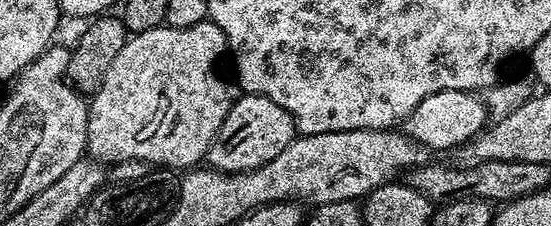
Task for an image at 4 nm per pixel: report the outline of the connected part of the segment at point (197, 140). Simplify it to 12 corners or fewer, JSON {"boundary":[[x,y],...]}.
{"boundary":[[211,19],[131,34],[87,156],[188,171],[234,100]]}

